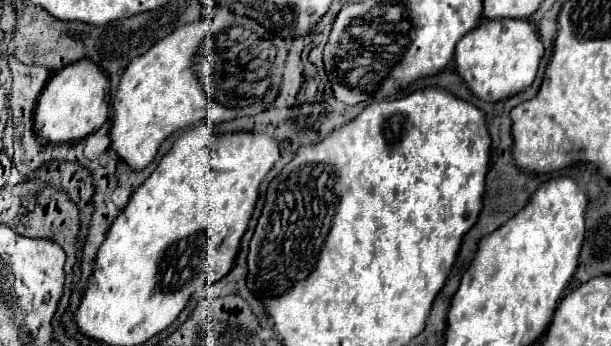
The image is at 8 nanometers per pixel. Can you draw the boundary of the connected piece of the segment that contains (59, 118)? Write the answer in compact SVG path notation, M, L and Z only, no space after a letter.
M81 58L59 72L55 72L45 90L41 92L41 104L37 102L33 128L35 134L47 138L53 144L65 144L83 140L89 134L97 132L103 122L109 118L109 102L111 102L111 88L107 74L89 58Z

